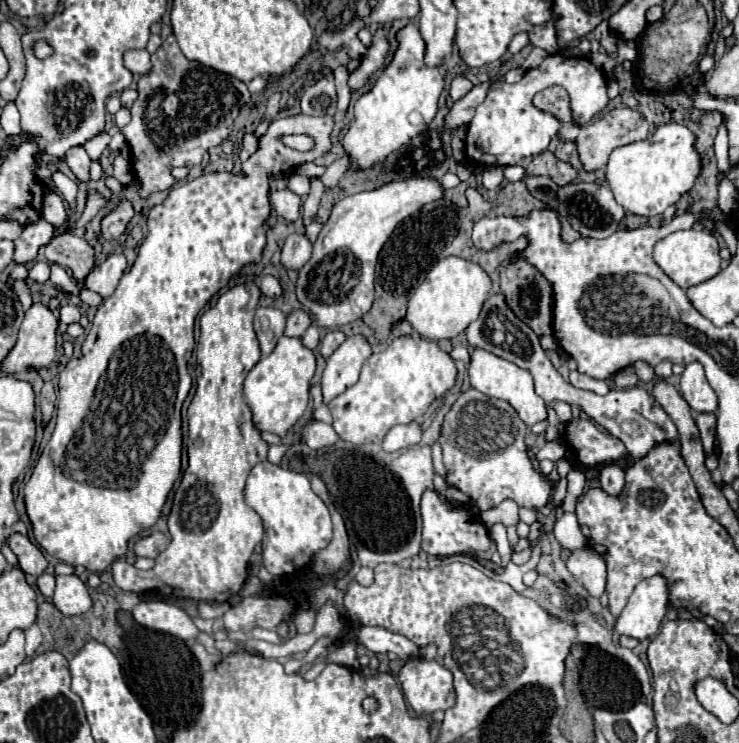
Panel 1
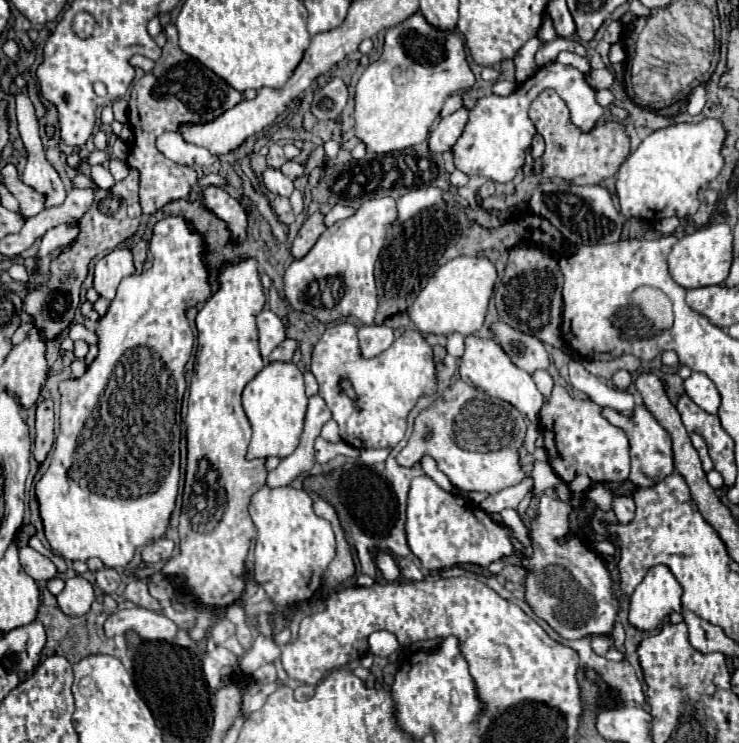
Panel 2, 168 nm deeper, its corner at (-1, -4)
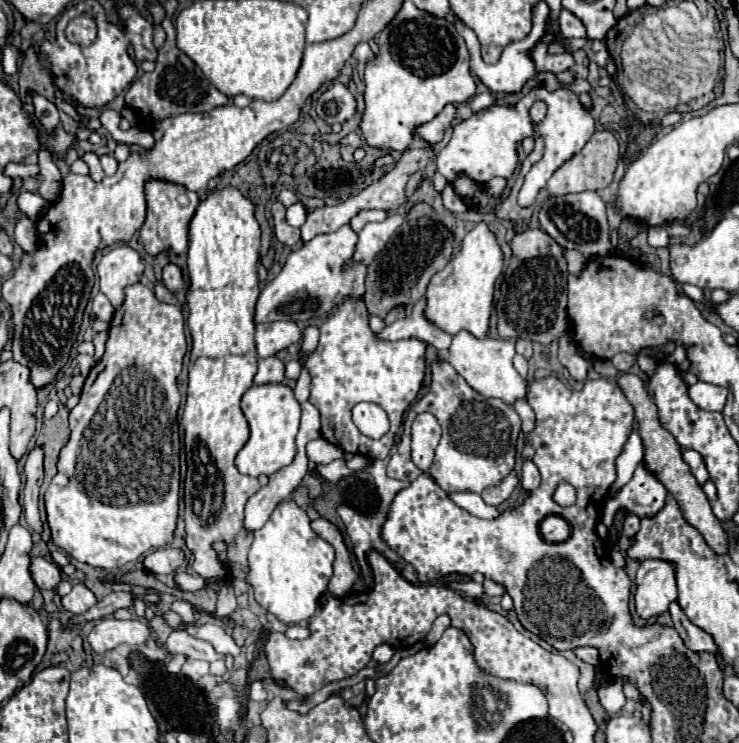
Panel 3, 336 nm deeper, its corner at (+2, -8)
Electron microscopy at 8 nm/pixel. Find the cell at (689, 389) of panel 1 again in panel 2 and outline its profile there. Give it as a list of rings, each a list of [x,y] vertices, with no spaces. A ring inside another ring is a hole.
[[[693,372],[687,380],[685,380],[685,394],[705,412],[709,414],[717,414],[719,404],[721,404],[721,396],[717,386],[701,372]]]

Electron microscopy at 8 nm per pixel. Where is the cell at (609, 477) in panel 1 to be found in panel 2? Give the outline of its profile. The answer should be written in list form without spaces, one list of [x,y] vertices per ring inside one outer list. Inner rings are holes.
[[[615,496],[613,498],[613,512],[621,524],[629,524],[635,514],[635,502],[631,496]]]

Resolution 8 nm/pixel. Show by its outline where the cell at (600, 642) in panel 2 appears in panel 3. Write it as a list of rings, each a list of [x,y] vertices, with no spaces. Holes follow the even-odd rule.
[[[576,648],[574,652],[576,652],[576,656],[582,662],[588,662],[592,666],[598,666],[600,664],[600,656],[598,656],[598,650],[596,648]]]

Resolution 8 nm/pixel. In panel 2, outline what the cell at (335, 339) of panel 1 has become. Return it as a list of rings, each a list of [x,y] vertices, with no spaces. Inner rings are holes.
[[[339,322],[329,326],[313,348],[311,372],[319,382],[319,396],[329,406],[333,420],[339,424],[341,438],[359,448],[393,448],[405,436],[407,416],[423,394],[433,394],[437,388],[433,350],[417,330],[405,330],[385,352],[375,358],[363,358],[357,340],[357,326]],[[349,380],[359,394],[359,402],[347,398],[339,382]],[[361,408],[361,412],[357,410]]]

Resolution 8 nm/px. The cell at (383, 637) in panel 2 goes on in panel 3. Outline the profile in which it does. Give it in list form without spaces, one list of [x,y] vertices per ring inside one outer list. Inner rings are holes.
[[[380,644],[380,646],[376,646],[374,652],[372,652],[372,658],[374,658],[376,662],[380,662],[380,664],[388,662],[392,656],[394,656],[394,650],[392,650],[392,646],[388,646],[388,644]]]

